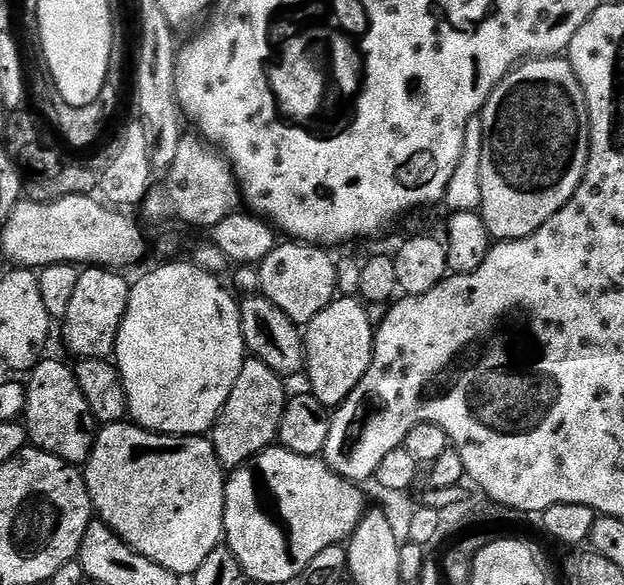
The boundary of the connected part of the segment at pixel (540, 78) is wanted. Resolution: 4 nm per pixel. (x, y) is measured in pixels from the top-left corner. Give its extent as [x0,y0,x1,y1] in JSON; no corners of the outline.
[475,56,589,242]

